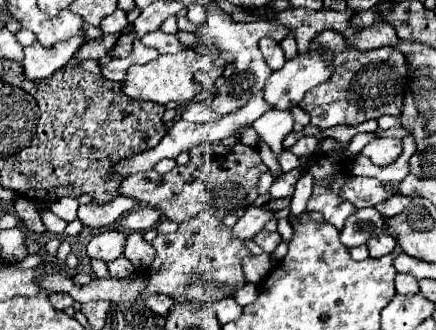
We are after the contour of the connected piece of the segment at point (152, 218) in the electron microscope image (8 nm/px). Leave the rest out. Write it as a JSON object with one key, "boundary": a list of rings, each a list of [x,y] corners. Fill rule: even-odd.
{"boundary":[[[135,207],[129,211],[129,215],[125,215],[121,219],[121,227],[129,229],[129,231],[147,231],[147,229],[153,229],[159,219],[161,219],[161,213],[157,209]]]}

